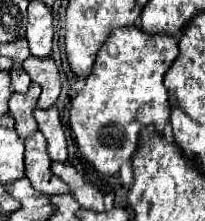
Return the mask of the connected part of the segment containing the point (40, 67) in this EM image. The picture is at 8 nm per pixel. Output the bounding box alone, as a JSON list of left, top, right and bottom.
[22,57,60,109]

